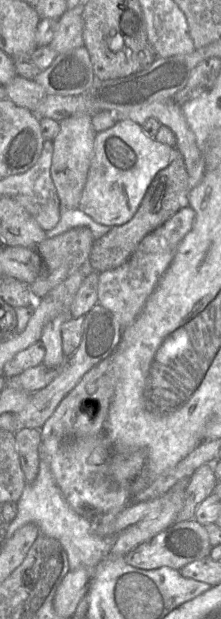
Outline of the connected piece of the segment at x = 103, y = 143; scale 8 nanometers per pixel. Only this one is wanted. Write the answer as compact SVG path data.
M124 119L111 128L96 133L94 153L79 209L95 222L116 227L130 221L137 212L155 175L166 168L174 155L174 147L147 136L141 125Z

